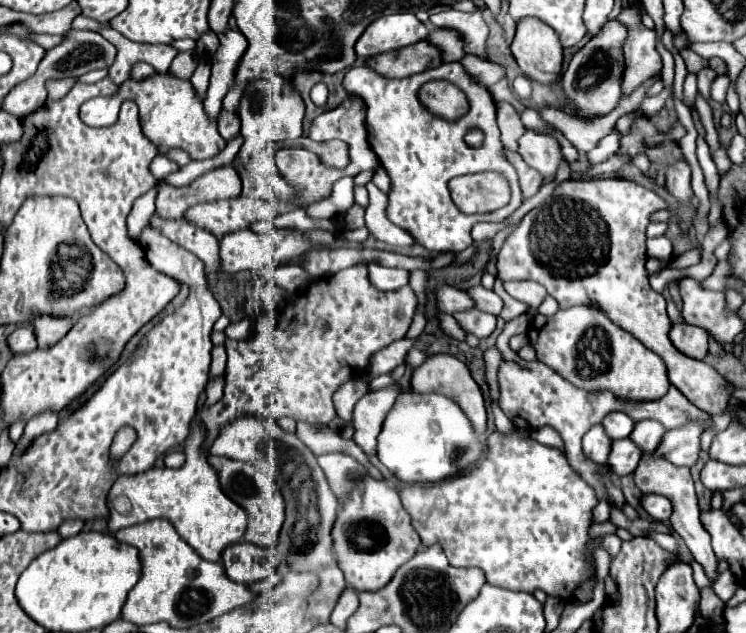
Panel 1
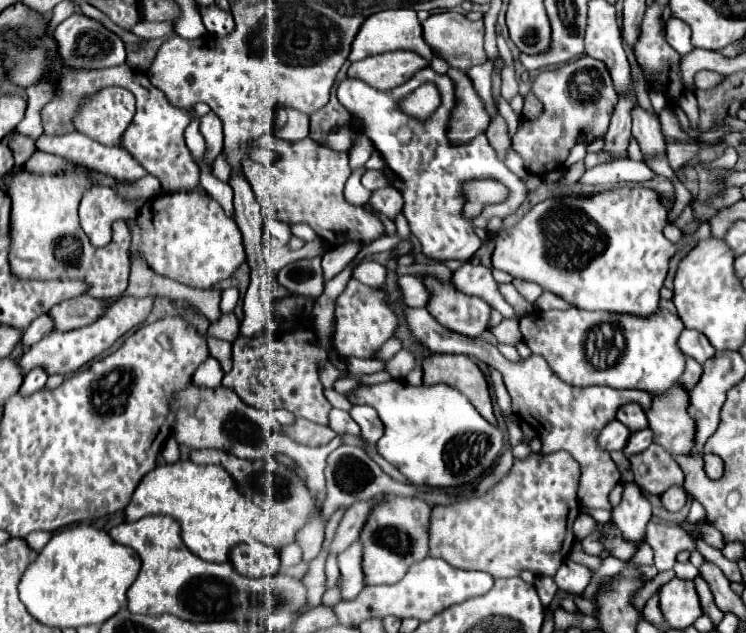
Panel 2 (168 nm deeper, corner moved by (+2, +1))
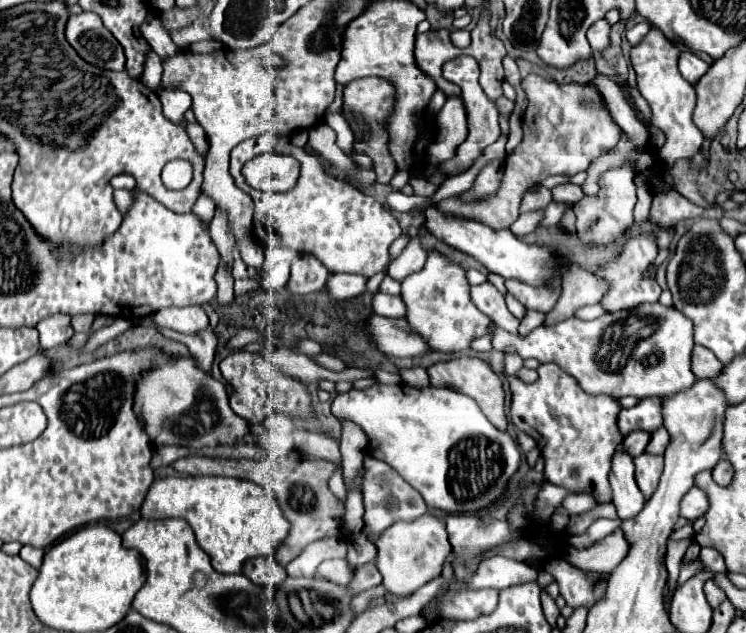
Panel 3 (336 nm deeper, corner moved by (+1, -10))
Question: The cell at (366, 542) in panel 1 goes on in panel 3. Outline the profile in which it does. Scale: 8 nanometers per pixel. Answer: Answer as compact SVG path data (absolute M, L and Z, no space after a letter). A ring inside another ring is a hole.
M421 515L411 523L393 523L389 531L383 531L377 541L377 567L383 575L383 585L393 595L411 595L425 583L441 575L443 563L451 553L445 523L433 515Z

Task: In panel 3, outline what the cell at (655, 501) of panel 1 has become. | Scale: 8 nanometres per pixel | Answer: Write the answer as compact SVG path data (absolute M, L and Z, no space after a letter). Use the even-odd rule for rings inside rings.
M693 487L681 501L681 517L689 519L689 521L703 517L707 513L707 509L709 509L709 499L705 497L705 491L699 487Z

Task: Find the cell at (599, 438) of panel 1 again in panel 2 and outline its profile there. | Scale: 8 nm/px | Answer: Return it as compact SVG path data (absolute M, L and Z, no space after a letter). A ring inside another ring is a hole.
M612 420L610 424L606 424L600 430L600 434L598 434L596 440L598 440L600 448L604 448L606 452L614 452L614 450L622 450L624 448L628 436L630 436L630 430L622 422Z

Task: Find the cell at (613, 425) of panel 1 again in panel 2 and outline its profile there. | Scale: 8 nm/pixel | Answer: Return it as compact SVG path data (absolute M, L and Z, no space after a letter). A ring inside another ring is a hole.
M624 404L624 406L618 410L616 420L620 420L624 426L632 428L632 432L644 430L644 428L648 426L646 414L644 414L644 410L642 410L638 404Z

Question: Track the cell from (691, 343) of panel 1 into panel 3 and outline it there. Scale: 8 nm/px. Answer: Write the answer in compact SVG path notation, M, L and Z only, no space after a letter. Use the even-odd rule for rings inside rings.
M695 345L693 349L693 373L697 379L715 379L723 369L723 363L701 345Z

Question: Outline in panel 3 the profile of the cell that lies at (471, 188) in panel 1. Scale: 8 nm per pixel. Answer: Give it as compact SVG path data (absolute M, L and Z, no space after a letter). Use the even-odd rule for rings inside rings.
M531 73L521 81L521 87L529 99L529 105L521 117L523 139L517 149L505 157L503 179L497 195L493 195L493 199L485 199L485 203L457 203L457 197L449 197L437 203L439 211L477 219L493 229L507 229L513 221L517 221L519 203L527 189L551 175L577 175L587 171L593 159L605 155L617 145L621 135L619 125L611 119L593 85L559 85Z

